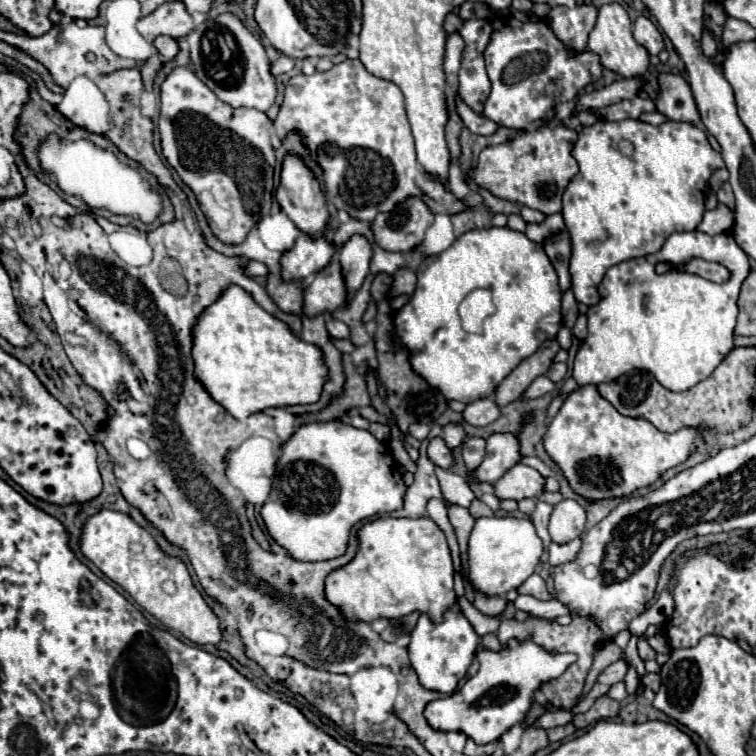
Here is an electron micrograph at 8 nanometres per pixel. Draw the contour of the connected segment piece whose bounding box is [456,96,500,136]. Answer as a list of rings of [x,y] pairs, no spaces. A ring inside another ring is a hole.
[[[456,96],[456,112],[460,114],[464,126],[466,126],[470,132],[474,132],[474,134],[490,136],[490,134],[494,134],[494,132],[500,128],[494,120],[482,116],[482,114],[476,114],[474,110],[470,110],[458,96]]]

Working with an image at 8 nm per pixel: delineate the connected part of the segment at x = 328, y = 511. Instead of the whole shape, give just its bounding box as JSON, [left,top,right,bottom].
[260,422,404,560]

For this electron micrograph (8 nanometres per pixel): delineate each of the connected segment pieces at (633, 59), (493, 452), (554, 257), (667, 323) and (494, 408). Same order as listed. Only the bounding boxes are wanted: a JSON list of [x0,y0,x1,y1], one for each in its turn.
[[588,4,650,78],[476,432,520,484],[544,232,570,292],[574,230,750,392],[464,398,500,426]]

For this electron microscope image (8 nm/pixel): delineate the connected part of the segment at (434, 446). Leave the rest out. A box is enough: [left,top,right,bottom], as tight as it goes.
[428,438,454,470]

